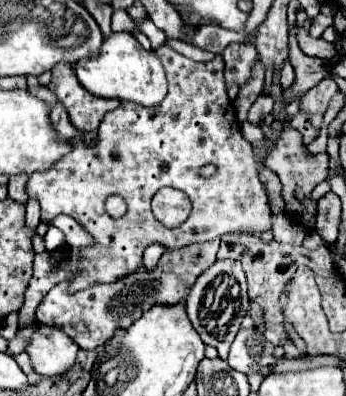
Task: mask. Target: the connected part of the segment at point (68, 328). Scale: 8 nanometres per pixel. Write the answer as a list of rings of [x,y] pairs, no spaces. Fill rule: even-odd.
[[[214,239],[200,245],[166,251],[154,271],[146,271],[146,267],[142,267],[140,273],[134,273],[132,277],[124,277],[112,285],[94,285],[76,295],[66,293],[62,287],[54,287],[38,307],[36,319],[44,325],[60,327],[72,341],[76,341],[80,349],[96,349],[114,335],[116,327],[128,327],[136,317],[140,317],[142,311],[148,311],[152,305],[174,305],[184,299],[198,275],[202,275],[216,261],[218,245],[220,239]]]

